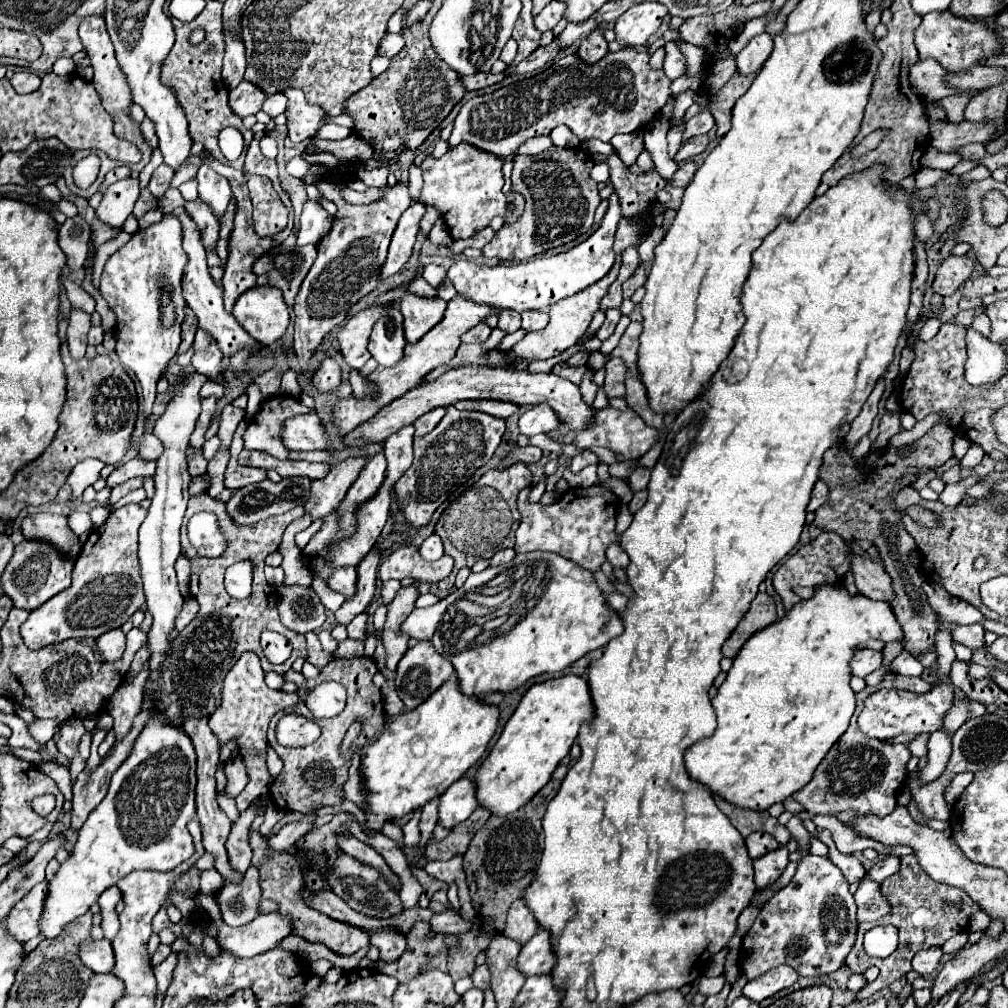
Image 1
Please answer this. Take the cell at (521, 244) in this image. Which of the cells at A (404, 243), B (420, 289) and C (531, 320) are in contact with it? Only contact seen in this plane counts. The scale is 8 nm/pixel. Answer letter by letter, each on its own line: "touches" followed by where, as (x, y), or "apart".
A: apart
B: apart
C: apart

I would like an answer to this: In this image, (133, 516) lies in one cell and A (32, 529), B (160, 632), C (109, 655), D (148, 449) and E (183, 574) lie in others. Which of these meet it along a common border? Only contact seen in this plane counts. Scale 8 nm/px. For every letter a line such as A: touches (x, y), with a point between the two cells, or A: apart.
A: touches (79, 551)
B: touches (138, 557)
C: touches (108, 631)
D: apart
E: apart

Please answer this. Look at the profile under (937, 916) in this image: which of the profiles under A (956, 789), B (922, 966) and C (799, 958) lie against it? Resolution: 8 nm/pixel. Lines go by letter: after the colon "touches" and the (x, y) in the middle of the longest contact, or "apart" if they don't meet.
A: apart
B: touches (919, 951)
C: touches (852, 946)

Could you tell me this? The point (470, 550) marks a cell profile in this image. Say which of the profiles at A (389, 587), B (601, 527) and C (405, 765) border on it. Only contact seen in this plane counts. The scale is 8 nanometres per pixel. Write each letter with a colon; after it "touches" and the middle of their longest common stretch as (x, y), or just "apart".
A: apart
B: touches (520, 519)
C: apart

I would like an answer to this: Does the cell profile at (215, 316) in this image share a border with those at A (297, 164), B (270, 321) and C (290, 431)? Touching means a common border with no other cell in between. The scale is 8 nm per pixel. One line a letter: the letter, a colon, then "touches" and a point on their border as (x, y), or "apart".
A: apart
B: touches (247, 331)
C: apart

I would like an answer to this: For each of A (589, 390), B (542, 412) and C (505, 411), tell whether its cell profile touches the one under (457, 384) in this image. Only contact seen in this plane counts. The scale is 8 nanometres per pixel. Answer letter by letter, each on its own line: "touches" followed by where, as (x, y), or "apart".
A: touches (583, 397)
B: touches (550, 409)
C: touches (488, 398)

